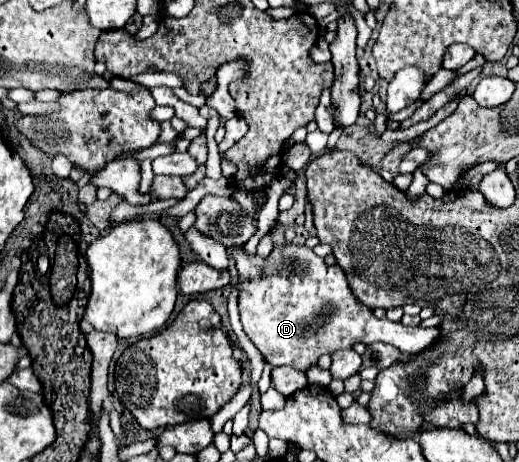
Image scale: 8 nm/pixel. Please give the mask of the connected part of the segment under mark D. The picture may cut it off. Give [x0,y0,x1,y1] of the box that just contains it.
[233,247,439,371]

